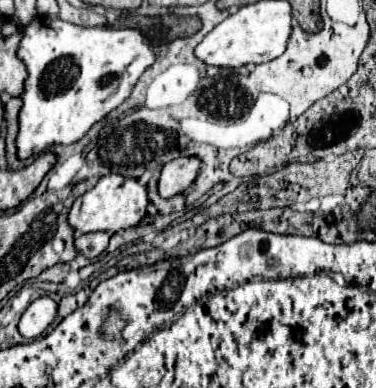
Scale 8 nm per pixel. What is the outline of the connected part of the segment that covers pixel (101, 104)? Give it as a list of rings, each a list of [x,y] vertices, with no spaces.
[[[36,17],[28,27],[24,27],[24,39],[20,41],[20,47],[18,47],[18,57],[26,63],[26,69],[28,69],[28,79],[26,79],[26,91],[22,93],[22,111],[20,111],[20,133],[18,133],[18,139],[16,139],[16,147],[18,147],[18,157],[20,159],[28,159],[30,155],[40,155],[44,153],[46,149],[50,149],[52,145],[56,143],[62,143],[62,145],[70,145],[78,139],[82,139],[88,129],[102,121],[110,111],[114,111],[134,89],[138,77],[154,63],[154,51],[150,49],[148,41],[142,37],[142,33],[138,29],[110,29],[110,27],[78,27],[78,25],[72,25],[72,23],[66,23],[58,17]]]

